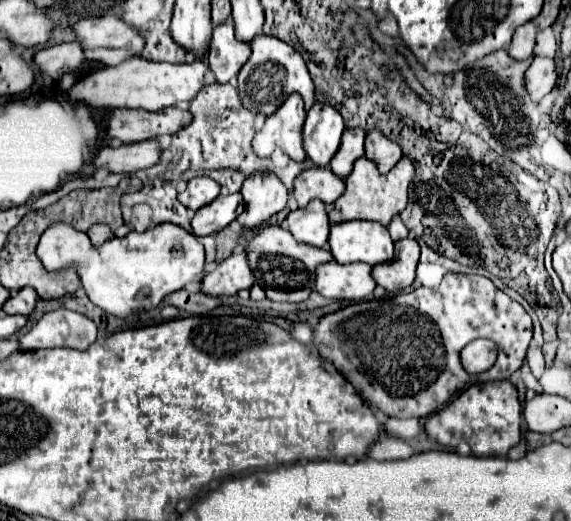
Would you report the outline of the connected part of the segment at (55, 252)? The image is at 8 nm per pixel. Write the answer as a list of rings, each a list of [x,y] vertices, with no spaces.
[[[54,223],[42,233],[36,255],[46,271],[76,269],[90,301],[116,317],[154,309],[166,295],[182,289],[190,281],[198,281],[204,273],[202,243],[172,223],[156,225],[144,233],[130,231],[126,237],[114,237],[100,247],[94,247],[88,235],[76,231],[72,225]]]

